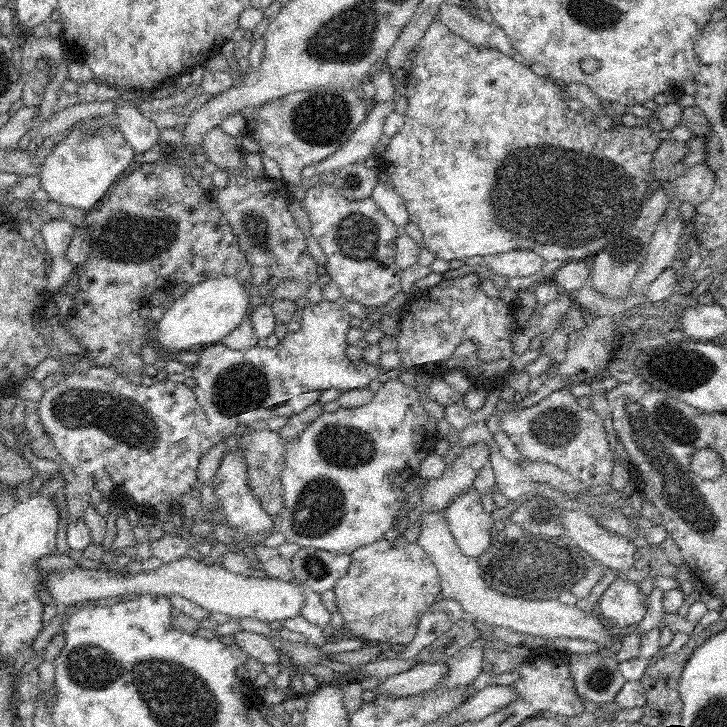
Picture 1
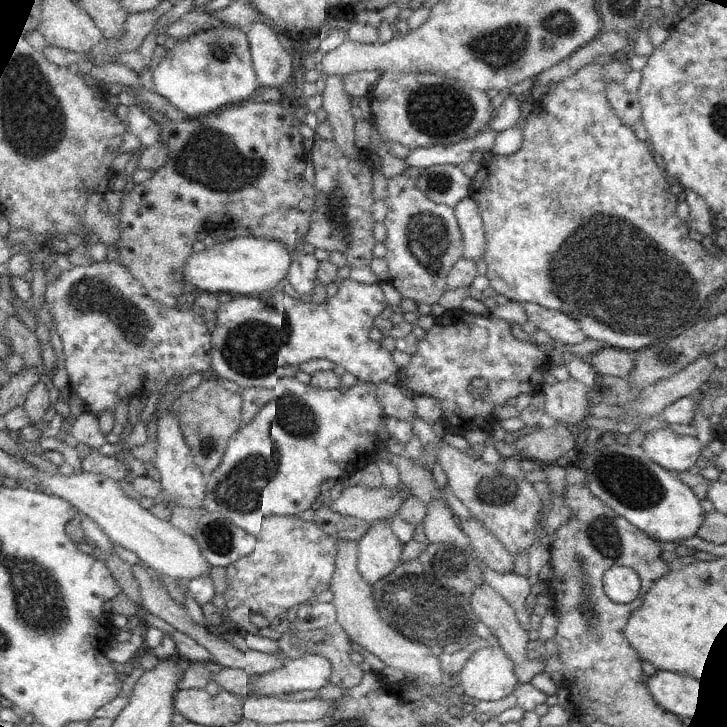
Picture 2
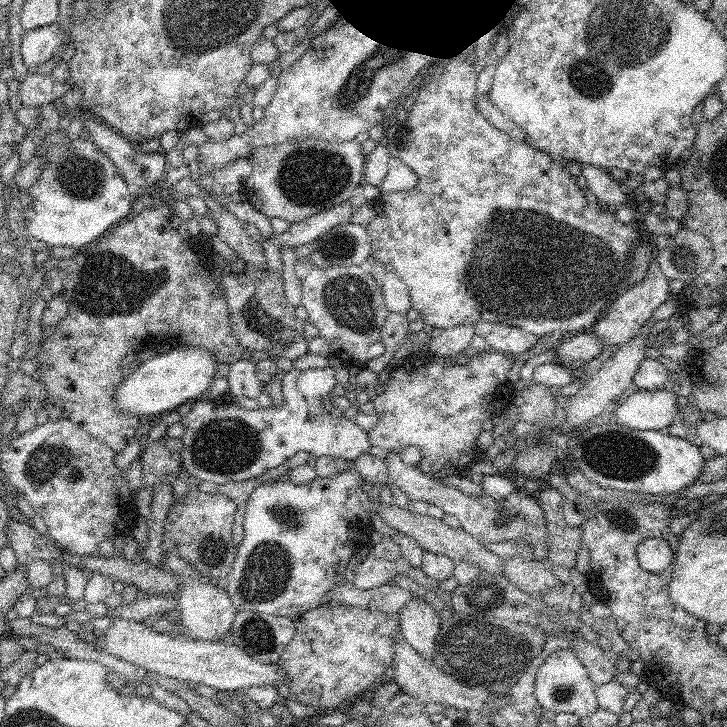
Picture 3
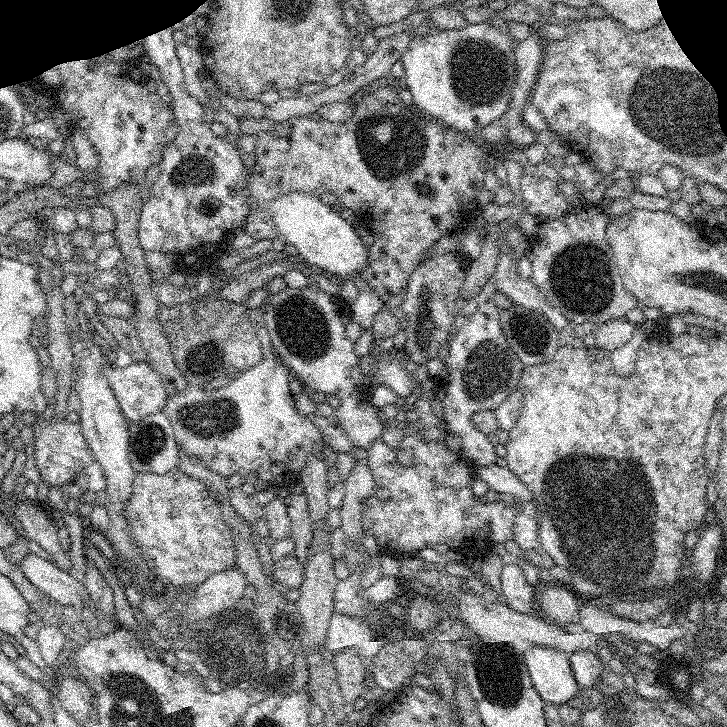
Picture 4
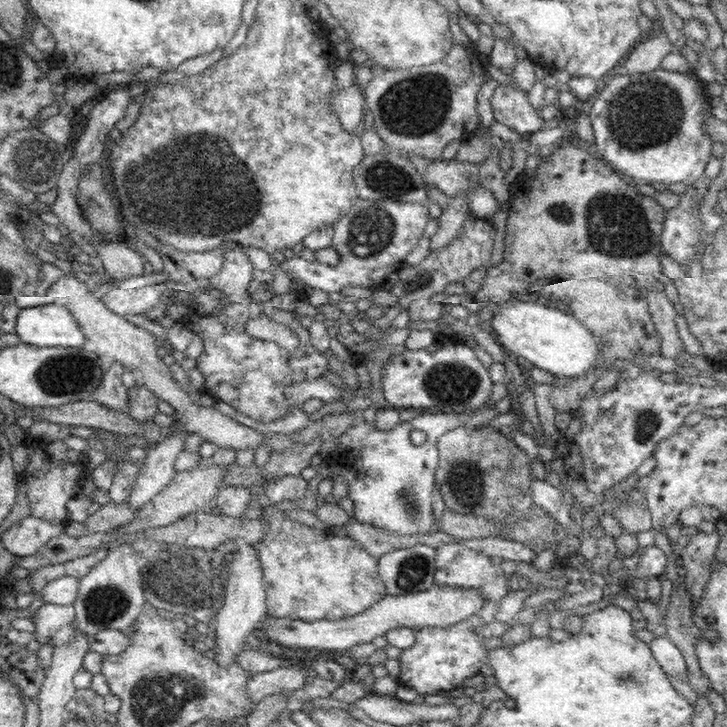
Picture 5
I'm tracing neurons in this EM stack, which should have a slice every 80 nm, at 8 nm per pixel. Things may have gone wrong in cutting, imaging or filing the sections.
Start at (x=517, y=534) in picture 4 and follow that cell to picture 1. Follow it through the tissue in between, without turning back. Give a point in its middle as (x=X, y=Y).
(x=512, y=264)

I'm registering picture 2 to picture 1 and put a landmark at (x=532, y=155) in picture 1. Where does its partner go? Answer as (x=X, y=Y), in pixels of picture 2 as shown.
(x=619, y=233)

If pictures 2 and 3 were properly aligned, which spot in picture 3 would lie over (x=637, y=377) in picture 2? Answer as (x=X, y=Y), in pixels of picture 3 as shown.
(x=596, y=356)

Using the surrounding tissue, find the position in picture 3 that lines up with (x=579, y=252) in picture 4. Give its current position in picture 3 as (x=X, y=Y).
(x=286, y=165)

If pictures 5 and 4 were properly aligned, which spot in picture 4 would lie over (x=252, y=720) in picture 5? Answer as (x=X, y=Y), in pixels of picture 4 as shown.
(x=79, y=648)

